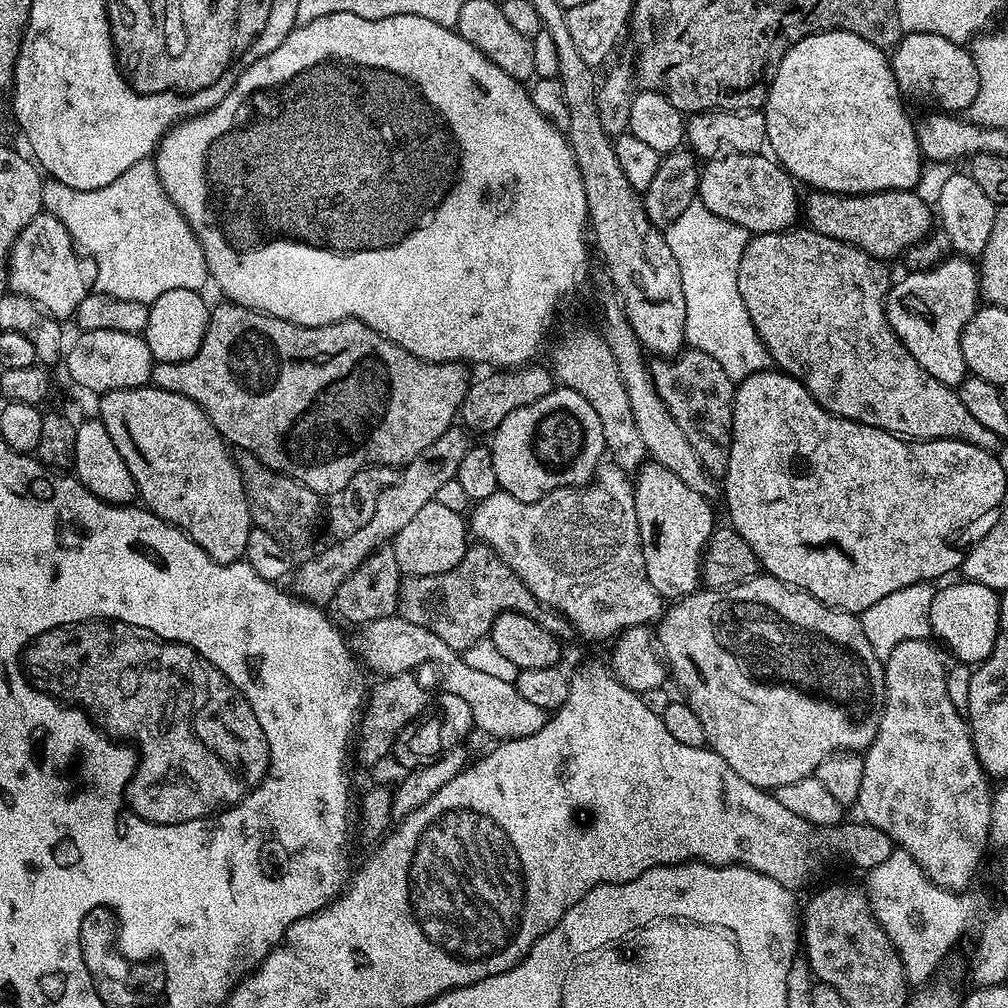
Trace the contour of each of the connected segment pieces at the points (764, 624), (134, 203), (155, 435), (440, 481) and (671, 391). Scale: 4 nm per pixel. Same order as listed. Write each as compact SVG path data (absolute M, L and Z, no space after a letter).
M767 574L751 576L741 584L734 584L730 588L715 590L697 590L691 596L675 601L661 615L658 621L658 648L666 661L666 667L671 679L681 688L683 699L698 714L698 722L702 722L702 730L706 730L707 747L720 755L738 774L738 778L746 778L750 786L775 790L786 786L790 782L798 782L802 778L813 775L823 760L835 756L837 752L863 753L874 742L880 725L880 711L884 708L884 678L883 675L872 672L860 672L860 659L865 656L868 660L877 659L874 646L866 638L860 625L860 616L843 612L840 608L832 608L814 598L809 592L800 588L791 588L789 584L775 580Z
M151 159L134 162L126 174L121 174L119 178L114 178L114 182L110 182L110 186L102 186L98 190L74 190L62 182L49 179L44 186L43 211L59 218L81 253L89 252L92 255L96 263L95 291L105 292L114 298L130 298L130 302L152 305L168 290L200 292L203 284L209 283L206 254L194 230L188 225L187 218L166 194Z
M155 386L114 389L99 400L98 418L122 454L143 507L181 528L212 560L237 563L254 527L250 506L239 463L202 406Z
M460 426L447 428L442 438L430 442L430 446L426 446L426 450L418 454L418 458L414 458L399 469L393 484L386 486L386 490L378 494L378 506L374 510L374 518L370 518L366 526L353 527L349 536L342 537L337 544L330 545L325 552L318 553L313 560L308 560L301 568L299 565L295 569L295 595L302 600L311 600L314 604L327 605L327 600L329 603L335 597L338 586L342 586L342 582L346 582L346 578L350 578L350 574L354 574L354 570L358 570L358 566L366 562L371 552L395 540L398 530L403 530L420 513L422 506L435 500L438 490L446 482L456 479L462 458L466 458L466 454L473 446L473 437Z
M685 347L671 358L653 359L650 367L658 398L662 398L670 410L670 418L674 418L682 434L686 434L686 442L694 446L694 454L698 454L704 471L713 478L723 477L730 462L732 403L736 384L726 370L710 358L710 354L702 354L702 350L697 348Z

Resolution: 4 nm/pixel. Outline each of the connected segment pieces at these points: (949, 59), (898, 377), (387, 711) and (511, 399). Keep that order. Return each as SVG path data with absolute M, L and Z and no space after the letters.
M910 32L900 38L890 56L892 71L899 82L900 91L907 97L920 96L934 100L937 107L947 112L964 112L973 104L978 94L978 68L972 58L971 51L965 45L955 44L946 38L938 38L938 34L922 34Z
M807 226L800 227L787 232L762 232L753 235L742 254L742 262L740 263L742 302L750 314L750 322L754 322L754 330L758 334L758 338L766 346L775 367L779 371L787 372L795 380L801 380L809 394L827 412L833 412L835 416L841 416L866 426L881 428L884 432L894 433L895 436L914 440L961 440L967 444L978 446L987 452L996 452L999 449L999 444L1002 444L1001 437L996 436L994 430L986 430L986 426L982 426L970 415L970 410L966 410L966 406L962 406L962 398L957 389L947 388L945 384L938 382L938 378L930 378L930 374L926 370L922 370L922 366L918 366L918 362L914 362L910 350L906 350L906 346L902 346L898 334L894 334L884 310L884 299L888 297L890 287L890 279L888 280L889 265L885 261L878 260L875 256L866 254L846 242L826 238L826 234L818 234Z
M415 671L403 672L397 676L386 676L371 685L366 697L366 707L362 713L362 719L358 725L358 735L354 740L354 760L360 764L376 764L385 755L391 753L393 744L396 743L396 736L403 728L409 727L413 722L421 719L424 708L424 688L416 681Z
M533 362L527 366L507 370L489 371L489 376L481 380L473 379L468 385L466 398L460 404L458 420L469 433L496 431L506 414L514 414L514 410L522 410L522 406L530 406L538 402L538 398L546 398L554 387L554 376L547 367L539 368L539 363Z

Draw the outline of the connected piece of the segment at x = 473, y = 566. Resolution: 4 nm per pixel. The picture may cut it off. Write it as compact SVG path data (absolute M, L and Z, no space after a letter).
M483 542L473 543L466 550L462 562L454 566L454 570L446 570L446 574L430 574L429 576L409 576L400 582L399 615L406 617L414 626L422 626L422 630L430 630L430 634L438 634L446 646L454 651L464 653L479 640L485 639L492 631L492 624L504 612L517 612L537 620L542 627L550 630L558 638L573 635L574 629L565 616L559 612L546 610L544 605L526 590L526 584L492 547Z

